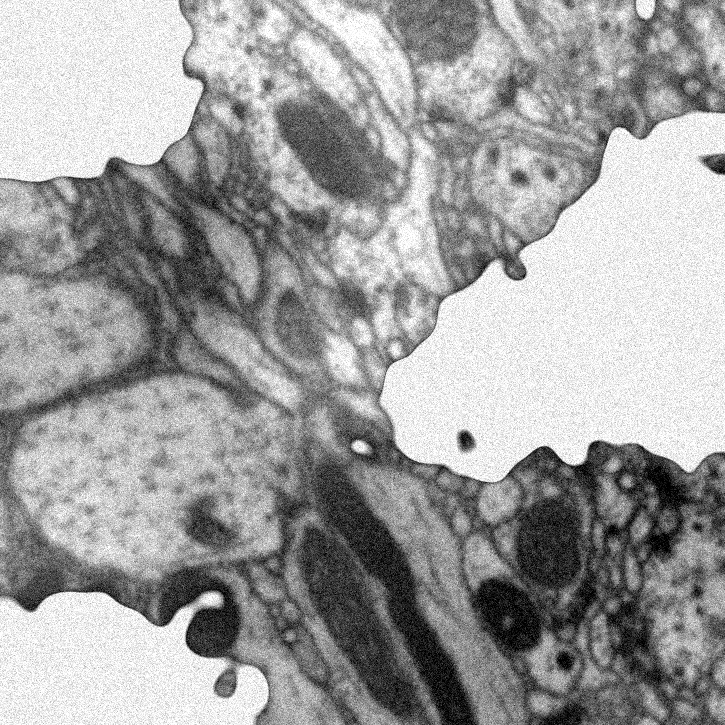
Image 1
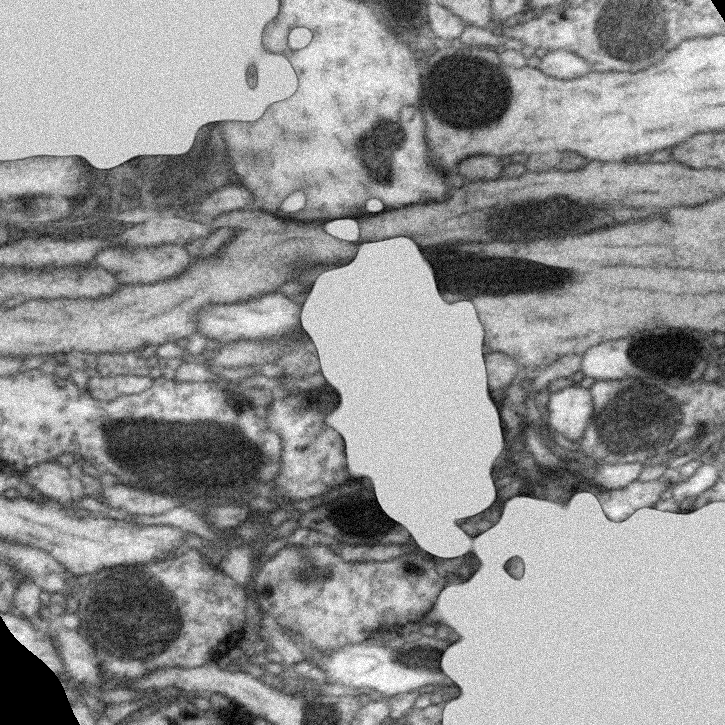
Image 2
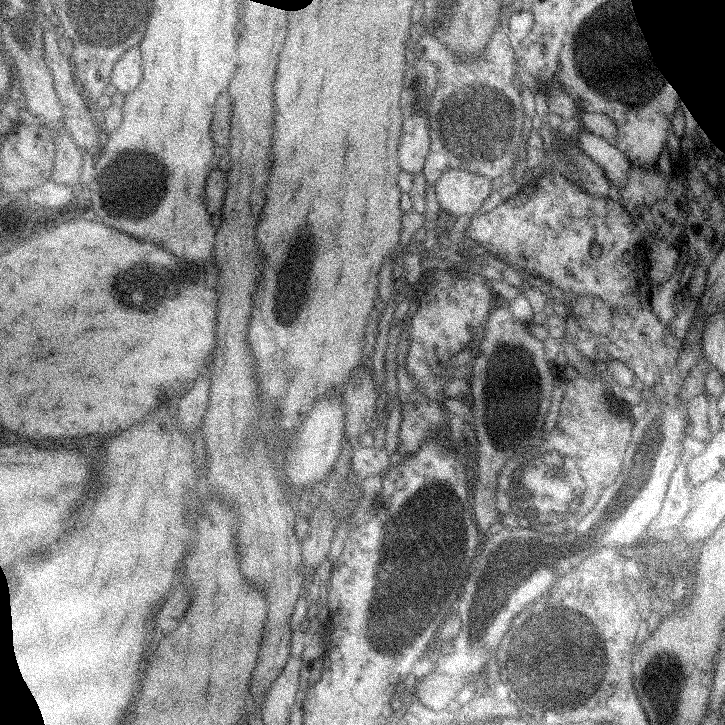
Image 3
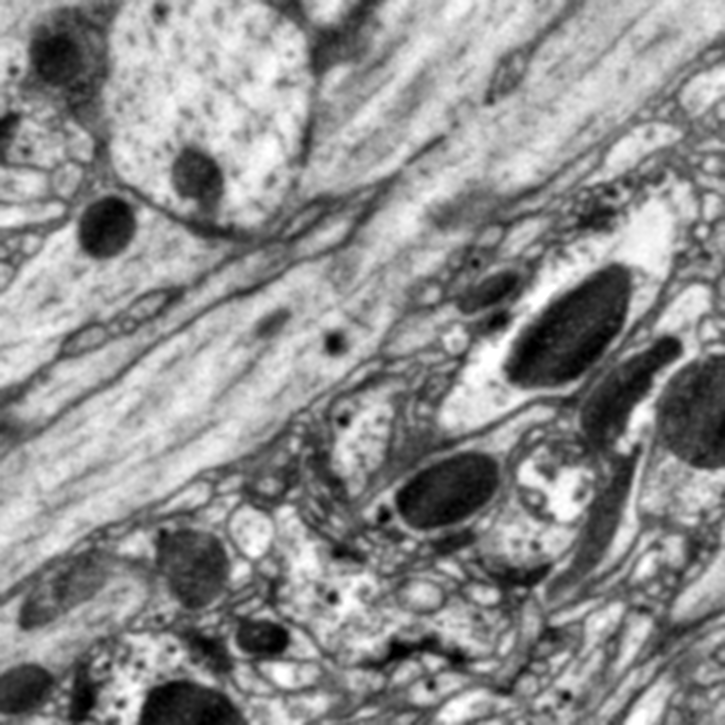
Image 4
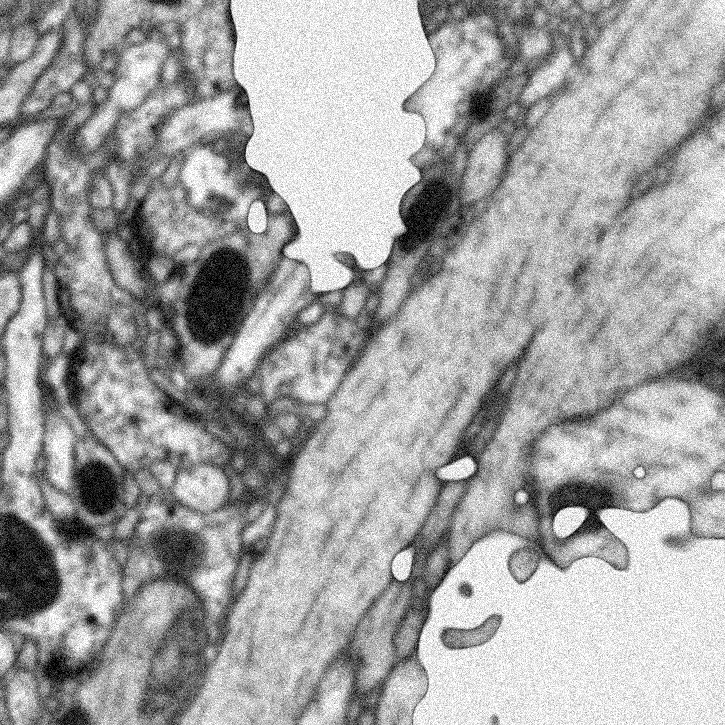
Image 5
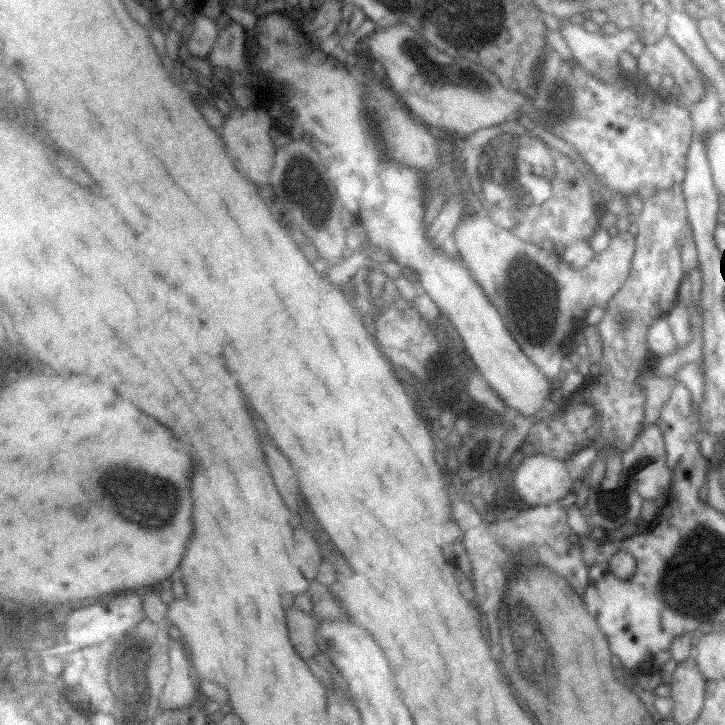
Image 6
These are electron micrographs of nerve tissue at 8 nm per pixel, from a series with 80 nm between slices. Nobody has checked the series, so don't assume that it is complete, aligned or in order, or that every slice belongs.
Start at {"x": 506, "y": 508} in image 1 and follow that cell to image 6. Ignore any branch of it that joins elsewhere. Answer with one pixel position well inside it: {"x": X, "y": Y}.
{"x": 540, "y": 481}

